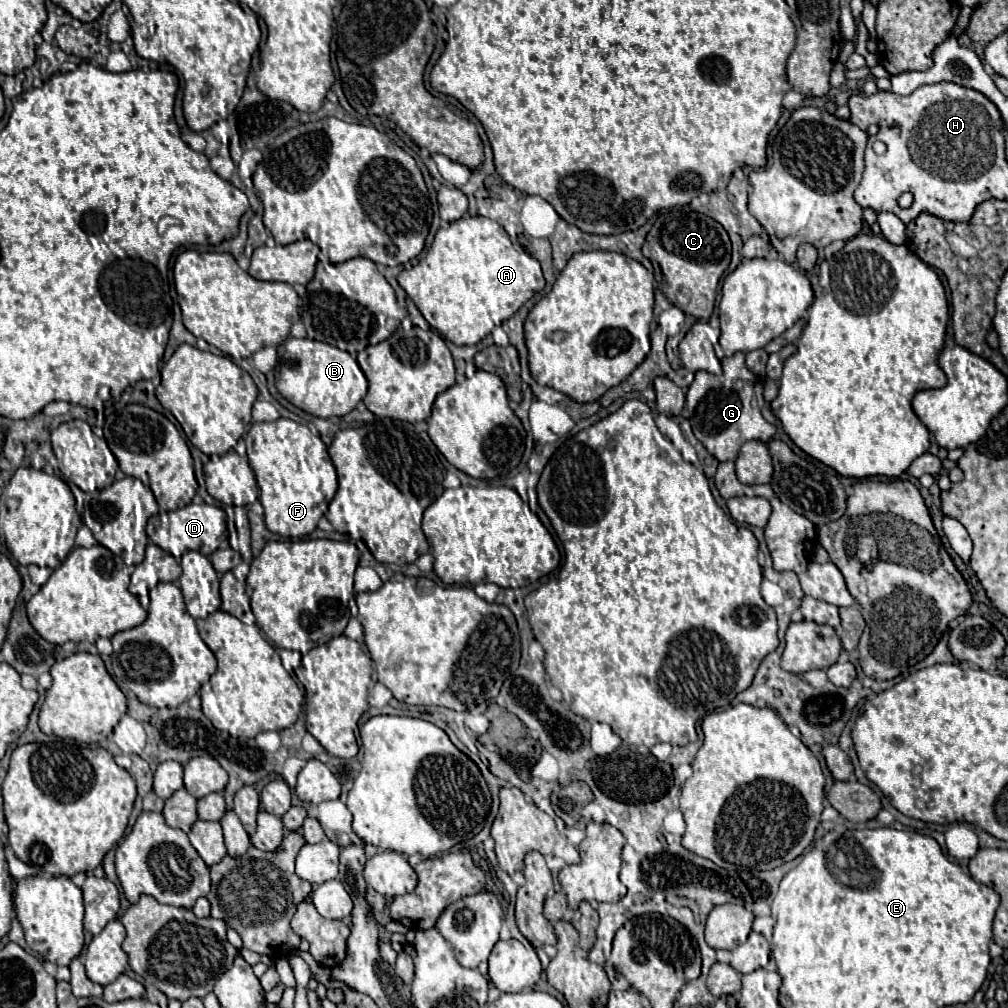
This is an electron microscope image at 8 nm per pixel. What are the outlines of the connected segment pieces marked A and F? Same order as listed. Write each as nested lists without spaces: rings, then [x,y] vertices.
[[[480,215],[468,219],[460,217],[448,227],[440,227],[426,257],[420,259],[412,269],[402,271],[398,275],[398,283],[416,303],[430,327],[454,345],[476,345],[494,329],[494,325],[510,319],[534,293],[544,289],[540,263],[520,245],[514,245],[508,233],[496,221]]]
[[[280,417],[272,423],[252,423],[244,441],[248,463],[260,487],[258,499],[264,507],[266,527],[284,537],[312,533],[338,489],[336,469],[322,439],[312,435],[306,425]]]

